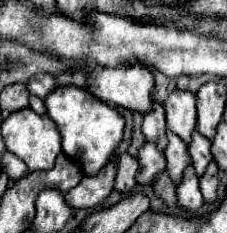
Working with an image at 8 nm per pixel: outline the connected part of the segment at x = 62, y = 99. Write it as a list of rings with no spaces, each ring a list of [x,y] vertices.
[[[65,85],[55,89],[55,93],[49,93],[45,99],[47,115],[55,121],[61,139],[63,139],[63,153],[77,161],[85,175],[97,173],[117,151],[121,139],[123,139],[123,127],[125,119],[107,103],[99,101],[95,95],[91,95],[87,89]]]

